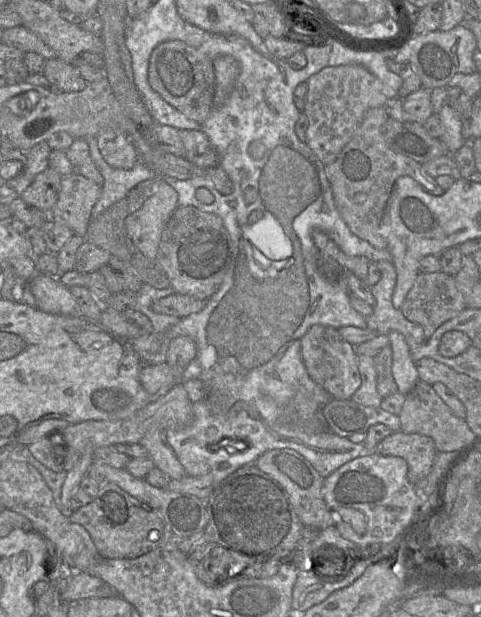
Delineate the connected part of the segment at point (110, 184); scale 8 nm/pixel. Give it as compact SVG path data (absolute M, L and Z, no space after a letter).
M86 137L85 140L89 146L90 157L103 176L101 194L91 212L93 219L124 198L137 184L153 178L155 174L140 159L131 169L113 168L104 160L96 138Z

